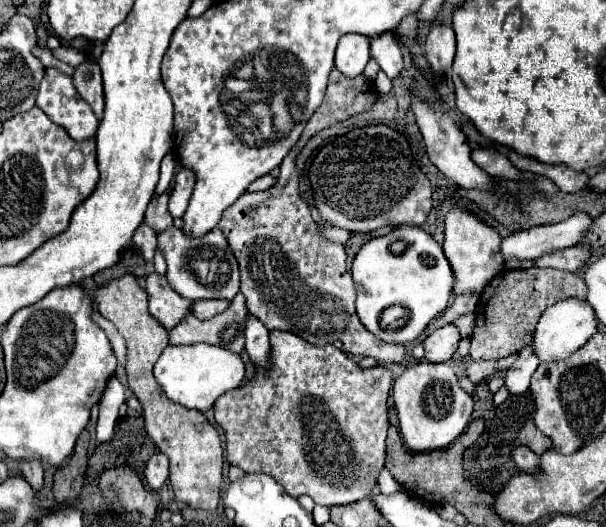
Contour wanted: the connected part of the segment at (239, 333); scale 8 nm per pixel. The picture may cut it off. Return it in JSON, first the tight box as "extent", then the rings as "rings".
{"extent":[169,293,247,353],"rings":[[[241,293],[231,301],[231,307],[215,315],[209,321],[199,321],[193,311],[189,311],[171,331],[169,331],[169,345],[193,345],[193,343],[207,343],[219,345],[229,349],[231,353],[241,353],[243,343],[243,319],[247,317],[245,299]]]}

